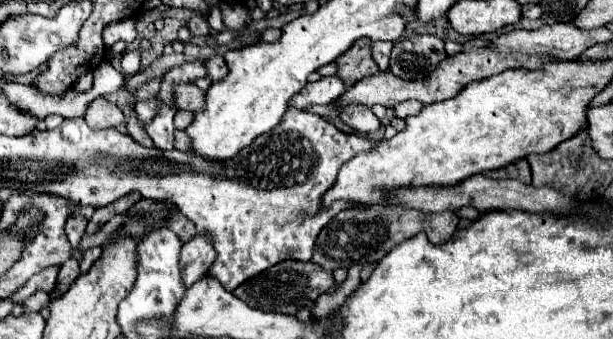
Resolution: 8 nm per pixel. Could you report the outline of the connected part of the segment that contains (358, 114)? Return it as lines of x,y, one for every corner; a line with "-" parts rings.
349,104
343,106
339,112
339,118
349,124
353,130
361,132
361,134
369,134
369,132
377,132
381,122
379,118
371,112
371,108
361,106
361,104

